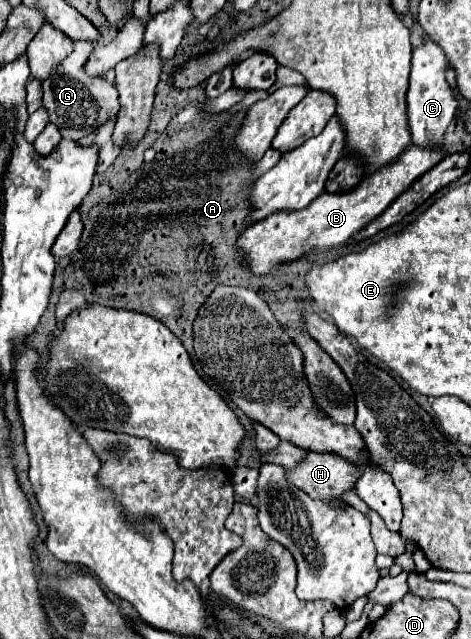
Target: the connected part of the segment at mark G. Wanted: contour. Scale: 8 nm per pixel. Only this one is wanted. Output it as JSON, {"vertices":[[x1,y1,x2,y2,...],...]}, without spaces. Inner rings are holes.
{"vertices":[[77,41,73,53,49,79,43,81,43,107,49,111,49,121,59,127,65,139,79,141,81,137,95,131,95,127,101,127,107,123,107,119,113,119,119,113,119,93,115,85,101,77,89,77,83,73,83,63,87,61,93,47,95,45,89,41]]}

